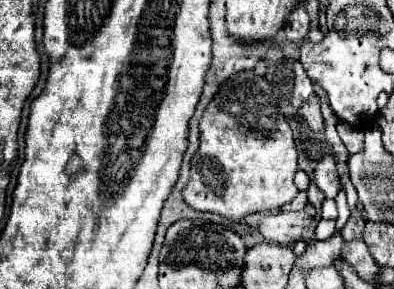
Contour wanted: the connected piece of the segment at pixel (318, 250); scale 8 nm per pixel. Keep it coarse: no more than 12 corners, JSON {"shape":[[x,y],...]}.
{"shape":[[342,234],[308,246],[296,262],[330,266],[340,256]]}

